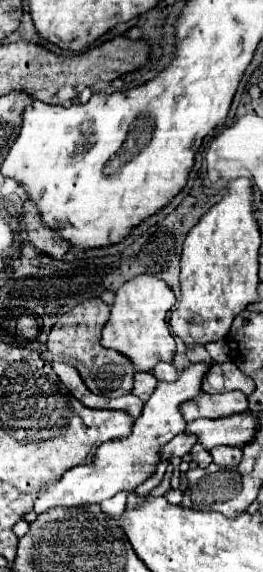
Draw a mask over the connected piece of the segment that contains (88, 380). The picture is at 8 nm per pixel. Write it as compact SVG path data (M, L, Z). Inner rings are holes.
M91 298L89 302L83 302L81 306L75 306L71 312L61 316L63 320L53 326L47 348L53 354L53 362L65 362L77 368L81 374L85 386L93 394L111 394L115 396L125 396L131 392L133 386L133 366L131 362L121 356L115 350L107 350L100 344L101 331L107 323L110 315L110 306L104 303L100 298Z

